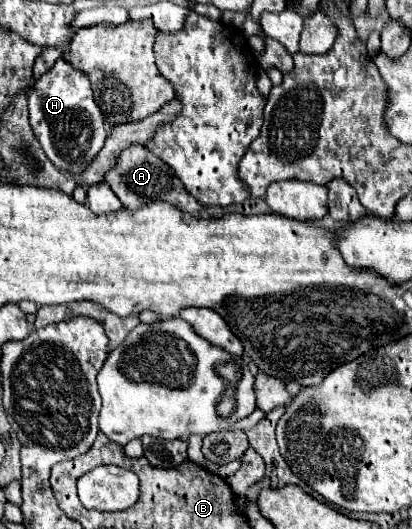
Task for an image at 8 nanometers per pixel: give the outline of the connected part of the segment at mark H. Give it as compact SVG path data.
M57 60L53 68L33 80L29 94L29 122L47 158L57 168L67 170L75 176L79 176L79 172L87 168L87 164L97 156L107 138L105 116L95 104L87 74L73 68L65 60Z

